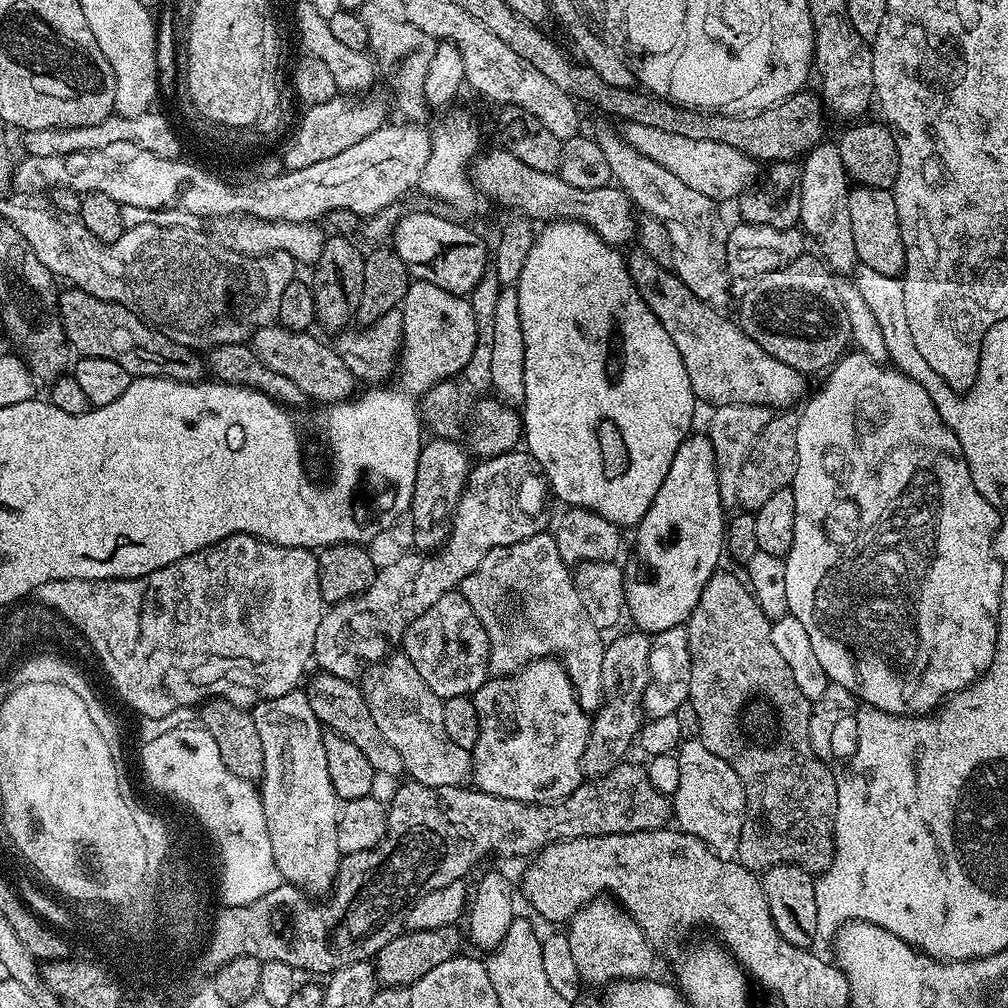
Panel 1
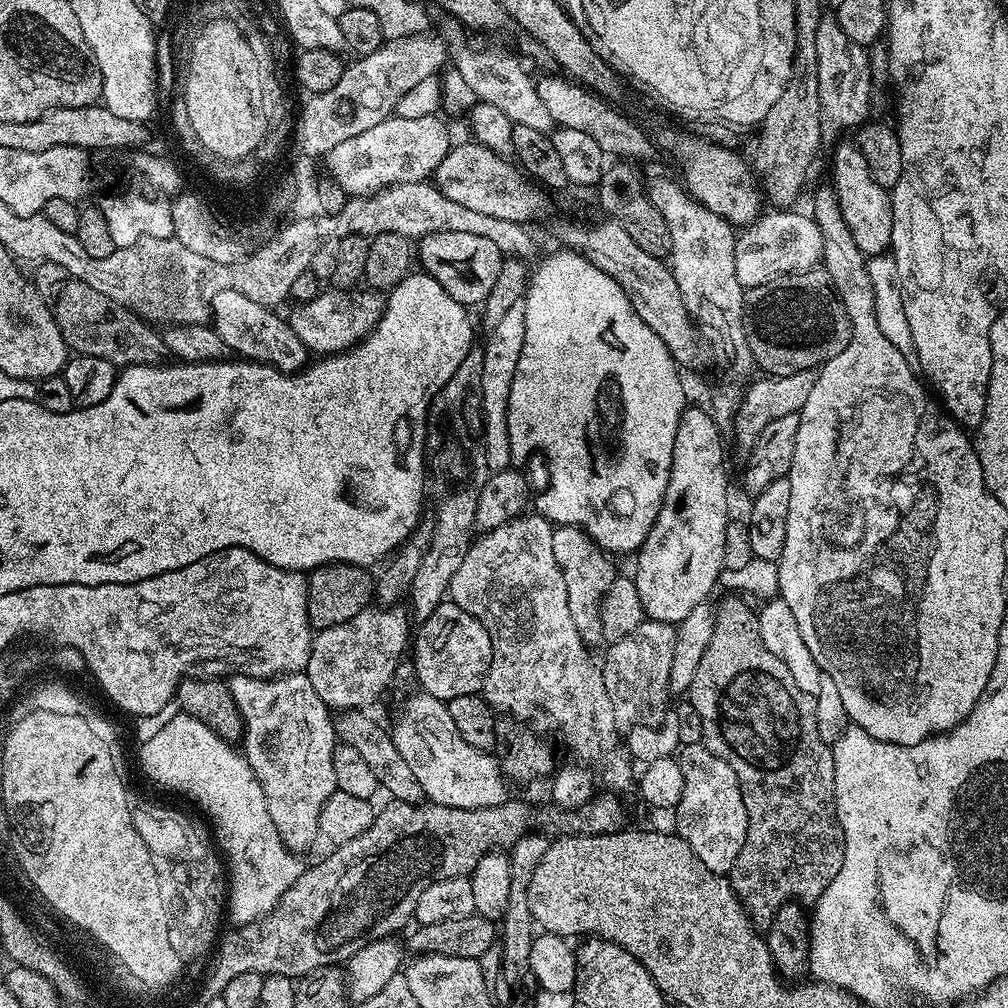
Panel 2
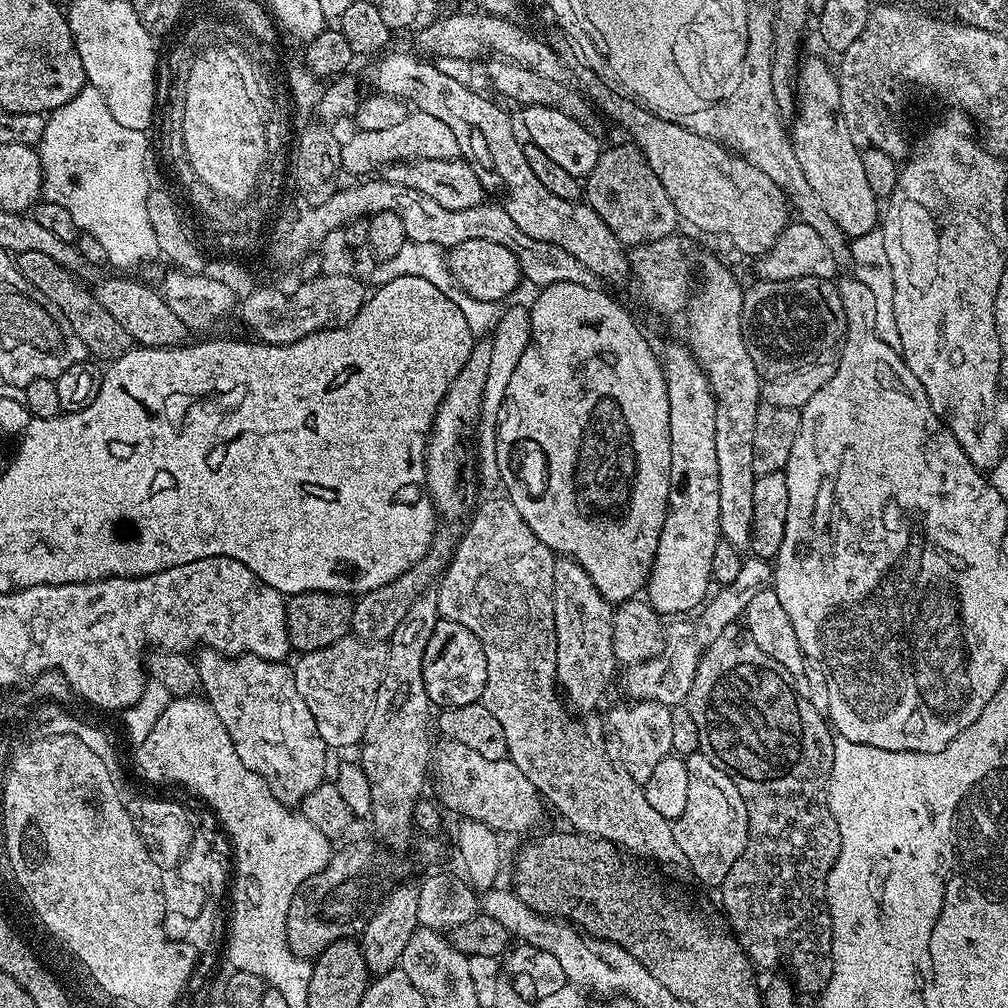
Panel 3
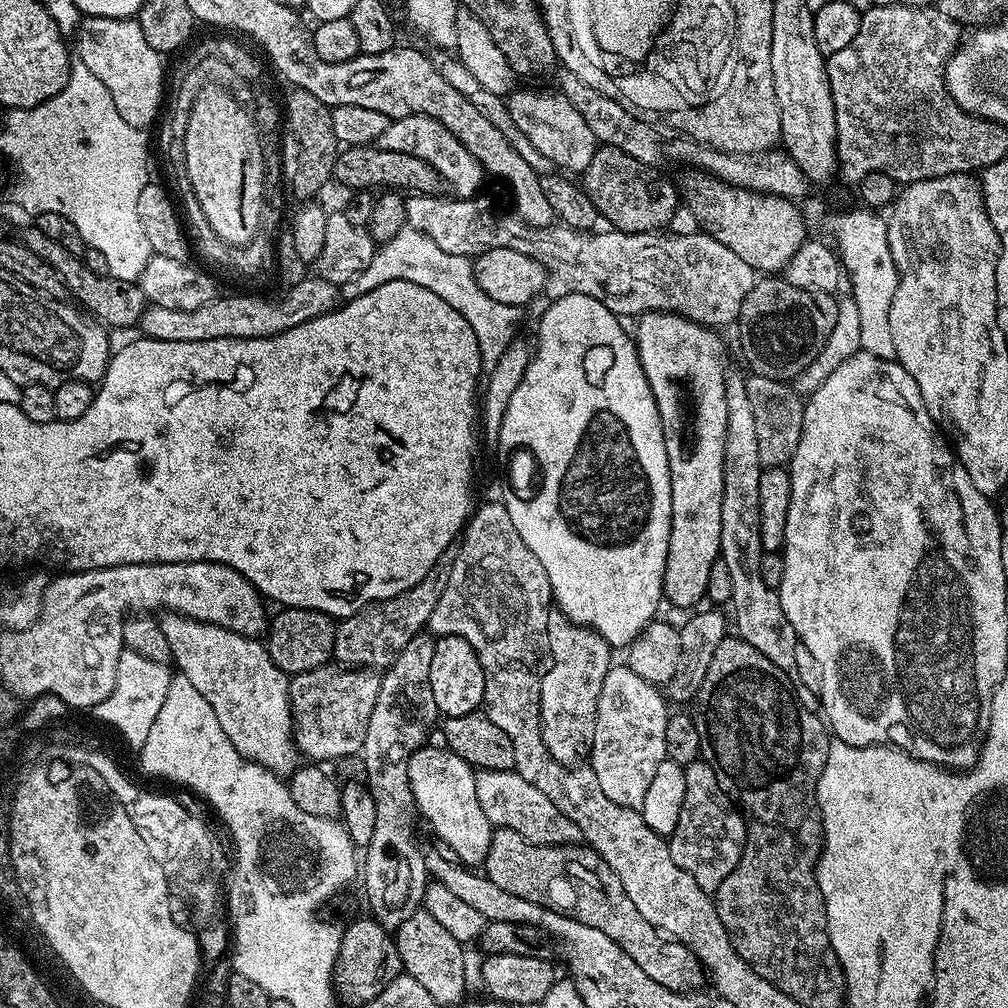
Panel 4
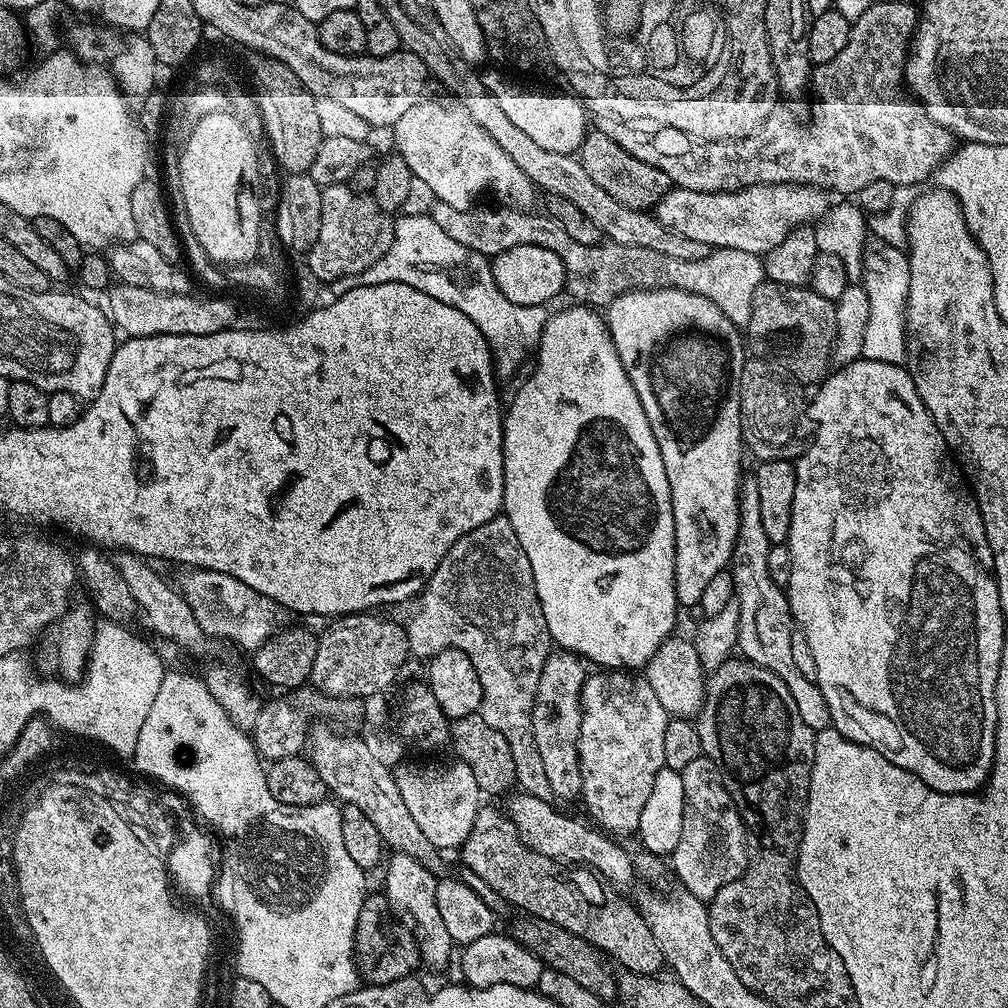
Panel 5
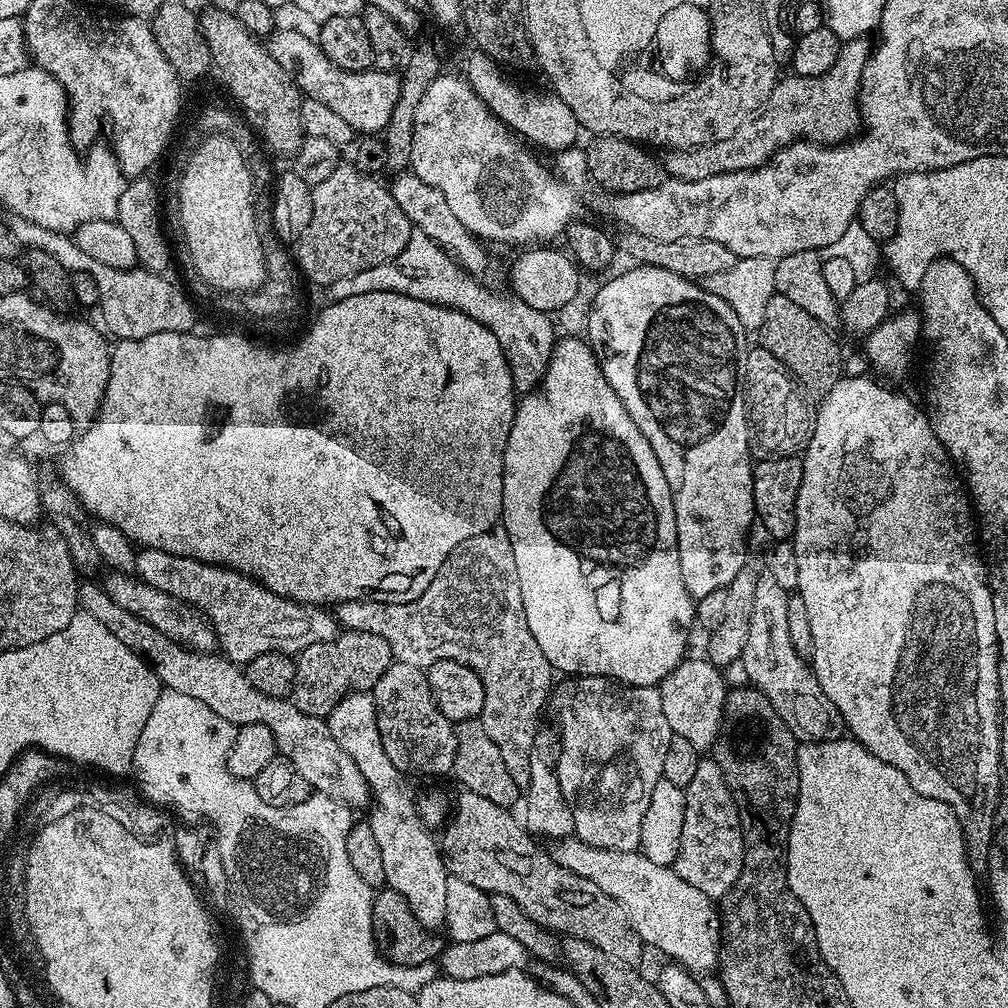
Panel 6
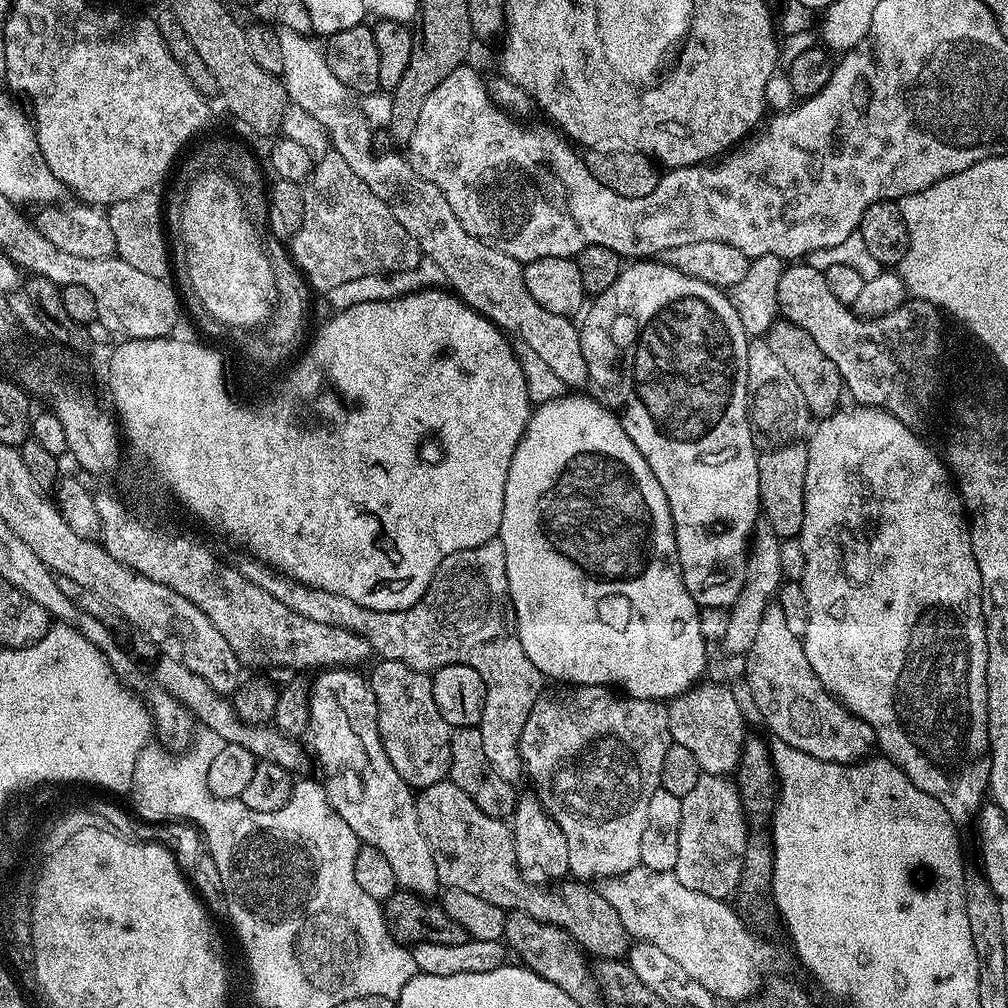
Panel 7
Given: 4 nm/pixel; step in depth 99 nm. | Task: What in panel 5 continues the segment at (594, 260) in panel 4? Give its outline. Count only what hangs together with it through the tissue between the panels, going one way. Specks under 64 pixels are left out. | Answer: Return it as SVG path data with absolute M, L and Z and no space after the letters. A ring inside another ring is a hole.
M439 202L433 203L430 215L454 242L462 242L470 250L478 250L478 254L491 257L493 254L506 250L510 246L546 246L546 250L554 250L558 258L562 258L564 267L564 287L567 295L572 295L573 301L584 306L607 306L613 300L618 299L624 292L634 292L637 288L673 288L686 291L709 300L726 316L730 322L738 326L746 326L750 322L750 306L754 306L754 290L765 280L764 261L759 256L750 254L746 250L730 250L729 248L717 248L709 250L706 258L697 260L682 260L670 258L666 254L658 254L658 250L646 250L642 246L622 246L611 242L601 242L594 246L582 246L582 242L574 242L562 226L547 214L541 216L528 216L527 211L515 210L507 206L495 206L496 208L480 208L475 210L454 210L454 206L446 206Z

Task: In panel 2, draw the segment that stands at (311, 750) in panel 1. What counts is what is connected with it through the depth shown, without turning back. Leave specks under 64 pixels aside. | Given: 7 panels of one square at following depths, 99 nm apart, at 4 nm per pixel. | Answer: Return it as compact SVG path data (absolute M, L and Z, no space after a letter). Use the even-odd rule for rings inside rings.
M289 672L286 676L274 676L271 680L233 676L227 685L244 723L242 755L250 770L254 770L262 786L262 794L266 794L266 810L270 810L270 818L284 845L293 853L303 853L303 848L318 840L322 806L326 806L326 798L337 791L332 759L338 741L333 715L322 698L314 694L314 686L310 686L310 678L304 672Z

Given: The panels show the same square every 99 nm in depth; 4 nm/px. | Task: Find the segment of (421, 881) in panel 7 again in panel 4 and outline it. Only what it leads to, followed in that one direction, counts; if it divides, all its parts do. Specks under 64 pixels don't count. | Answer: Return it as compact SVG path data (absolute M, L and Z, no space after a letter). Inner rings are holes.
M417 910L395 930L394 939L404 963L404 972L413 976L420 985L426 986L434 1002L448 1006L465 999L464 987L468 984L468 976L464 973L465 945L455 940L430 913Z

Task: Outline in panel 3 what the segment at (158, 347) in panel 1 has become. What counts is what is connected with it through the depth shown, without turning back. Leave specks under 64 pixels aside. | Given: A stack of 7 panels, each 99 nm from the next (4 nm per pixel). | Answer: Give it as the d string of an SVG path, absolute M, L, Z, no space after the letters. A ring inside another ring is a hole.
M26 250L15 257L15 262L22 278L26 278L38 290L42 290L44 297L54 306L58 306L58 310L62 310L70 326L74 326L74 334L82 338L82 342L88 347L93 357L104 362L111 362L133 348L134 343L130 334L122 328L117 319L110 316L109 311L98 304L93 289L88 286L83 288L71 276L73 273L58 262L54 262L50 254L42 254L42 250Z

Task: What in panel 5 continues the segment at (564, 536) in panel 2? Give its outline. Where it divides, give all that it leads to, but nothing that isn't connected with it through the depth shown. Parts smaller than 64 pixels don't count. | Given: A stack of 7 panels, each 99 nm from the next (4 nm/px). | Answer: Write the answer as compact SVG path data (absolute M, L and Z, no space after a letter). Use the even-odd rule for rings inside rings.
M549 651L546 666L538 678L536 701L532 711L532 733L542 754L542 766L550 782L550 790L555 799L572 800L580 796L580 755L576 743L580 737L580 695L586 679L586 664L573 652Z

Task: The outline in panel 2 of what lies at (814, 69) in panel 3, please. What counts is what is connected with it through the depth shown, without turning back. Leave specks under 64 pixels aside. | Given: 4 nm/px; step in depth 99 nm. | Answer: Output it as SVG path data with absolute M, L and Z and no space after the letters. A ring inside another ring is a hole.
M840 142L835 145L836 153L832 156L832 181L830 187L838 198L838 206L842 218L846 218L846 226L850 226L850 234L854 234L854 242L865 257L887 253L892 246L894 230L894 210L889 189L878 186L866 166L866 158L862 158L862 150L855 143Z

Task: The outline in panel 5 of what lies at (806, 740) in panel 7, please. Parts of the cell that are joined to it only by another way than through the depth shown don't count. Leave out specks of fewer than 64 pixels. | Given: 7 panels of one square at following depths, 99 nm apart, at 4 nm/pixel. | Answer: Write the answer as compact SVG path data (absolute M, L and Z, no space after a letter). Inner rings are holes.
M748 474L740 482L740 517L738 518L738 538L732 548L730 571L736 587L734 603L738 606L738 652L741 657L766 670L770 670L790 690L794 706L814 730L827 728L830 724L828 703L815 682L807 680L794 666L794 654L790 651L790 638L794 631L792 611L788 605L788 593L774 582L768 568L768 557L772 554L772 543L762 530L762 510L758 506L758 482L755 475Z

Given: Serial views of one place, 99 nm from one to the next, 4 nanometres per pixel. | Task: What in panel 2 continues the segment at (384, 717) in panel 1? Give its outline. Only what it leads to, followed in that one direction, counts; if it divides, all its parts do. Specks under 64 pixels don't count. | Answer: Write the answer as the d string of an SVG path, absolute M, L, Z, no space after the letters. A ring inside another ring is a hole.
M423 690L417 693L417 696L410 697L401 706L400 713L396 716L396 725L391 725L390 731L398 754L406 758L425 797L431 803L462 810L498 806L509 799L510 784L497 757L495 760L495 755L474 750L474 746L470 746L470 742L466 742L466 738L458 734L445 701L434 698Z

